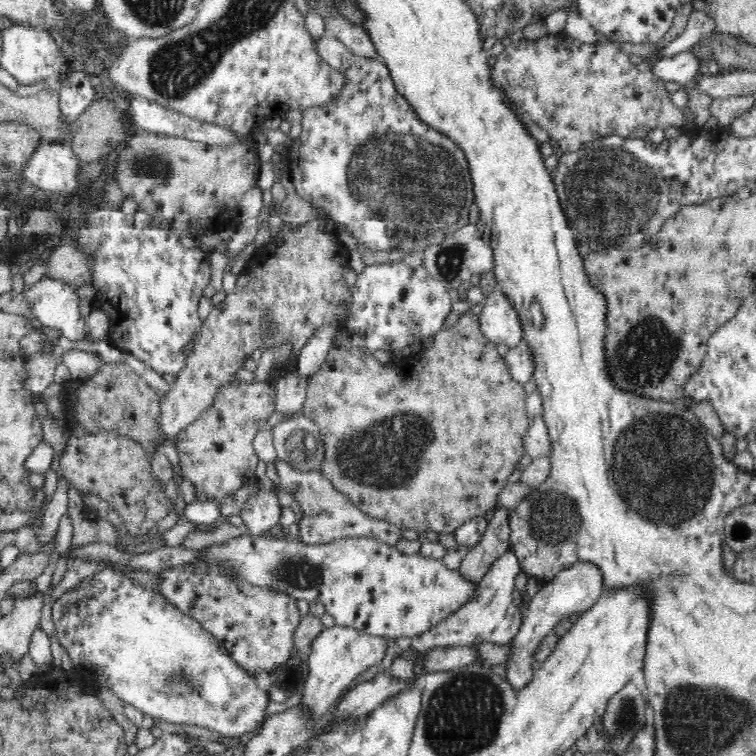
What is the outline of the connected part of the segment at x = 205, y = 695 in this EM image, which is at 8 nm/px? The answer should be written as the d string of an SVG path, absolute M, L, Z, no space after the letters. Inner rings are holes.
M102 568L92 576L82 578L78 584L69 588L58 600L52 601L52 617L55 624L55 632L62 648L68 652L75 669L91 673L92 678L96 678L99 685L107 686L114 691L114 694L128 706L140 710L140 712L147 714L156 720L164 720L170 724L192 724L194 726L209 729L222 737L230 737L238 739L241 736L254 732L261 728L265 722L266 708L268 706L268 695L266 691L258 687L256 679L245 674L243 670L230 658L228 651L225 650L221 644L213 638L209 632L206 632L201 624L194 620L191 616L182 612L176 605L173 605L165 596L160 593L153 592L152 589L142 586L140 582L136 582L134 578L130 578L126 572L114 570L114 568Z

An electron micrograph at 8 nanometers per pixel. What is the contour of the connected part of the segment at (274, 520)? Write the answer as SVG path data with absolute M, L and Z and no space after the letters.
M260 491L250 495L240 512L244 525L251 534L263 535L278 526L283 506L274 491Z

